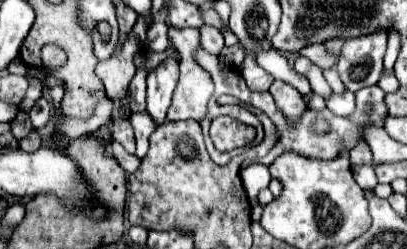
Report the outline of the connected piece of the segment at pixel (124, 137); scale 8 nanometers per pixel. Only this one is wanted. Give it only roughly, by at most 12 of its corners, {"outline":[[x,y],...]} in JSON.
{"outline":[[129,118],[115,122],[114,140],[129,154],[135,153],[136,142]]}

